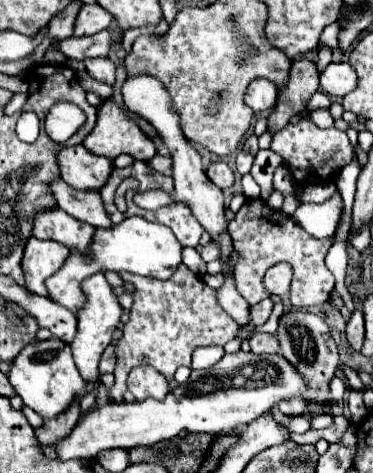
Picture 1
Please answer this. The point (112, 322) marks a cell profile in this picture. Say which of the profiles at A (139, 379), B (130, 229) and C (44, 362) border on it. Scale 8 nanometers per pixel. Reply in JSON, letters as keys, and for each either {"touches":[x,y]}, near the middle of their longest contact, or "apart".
{"A":"apart","B":{"touches":[84,291]},"C":{"touches":[78,368]}}

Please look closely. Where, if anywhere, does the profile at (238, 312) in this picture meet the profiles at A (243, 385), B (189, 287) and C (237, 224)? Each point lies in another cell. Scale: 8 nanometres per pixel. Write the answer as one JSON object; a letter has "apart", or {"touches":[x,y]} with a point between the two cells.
{"A":"apart","B":{"touches":[224,310]},"C":{"touches":[237,289]}}

